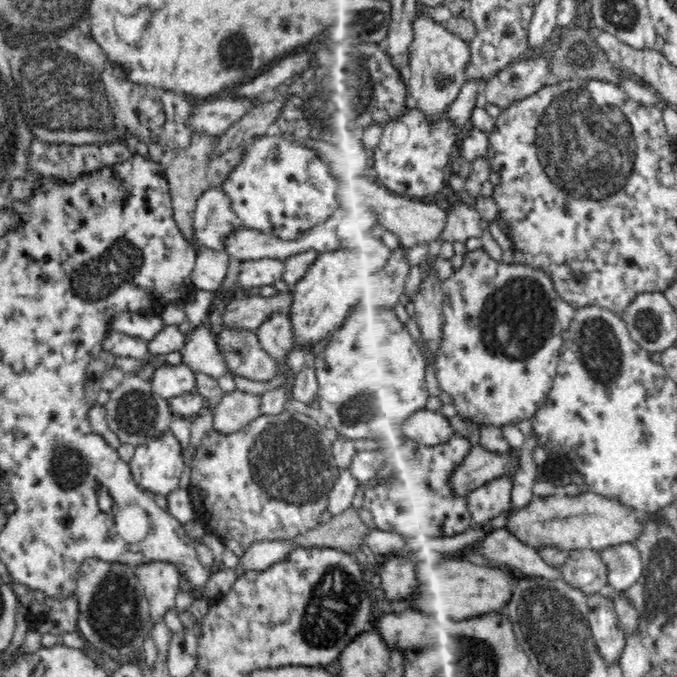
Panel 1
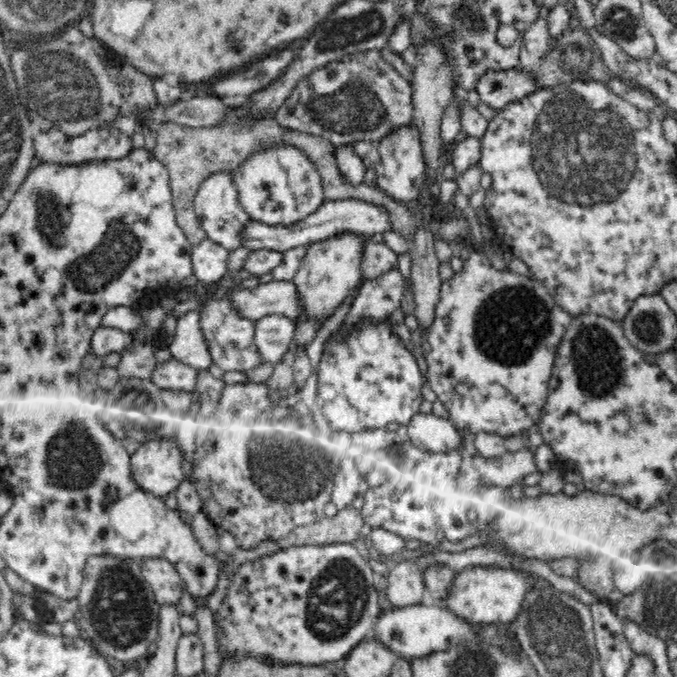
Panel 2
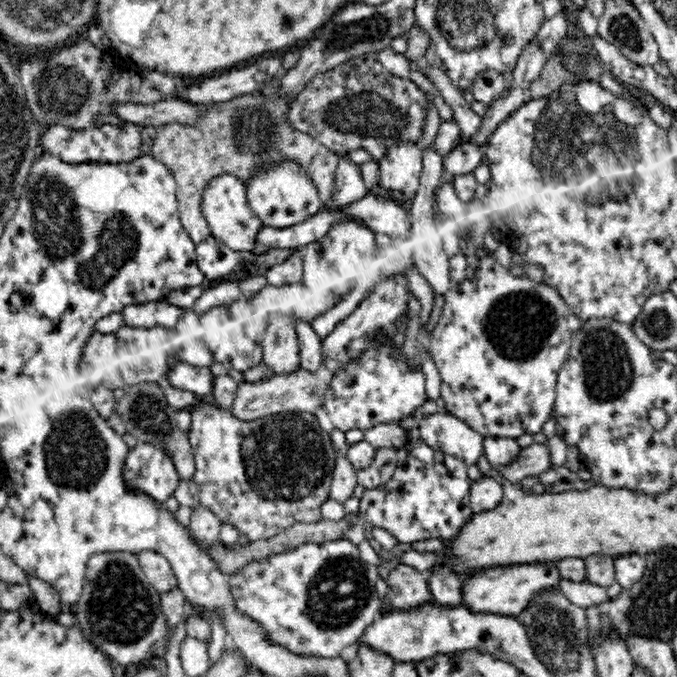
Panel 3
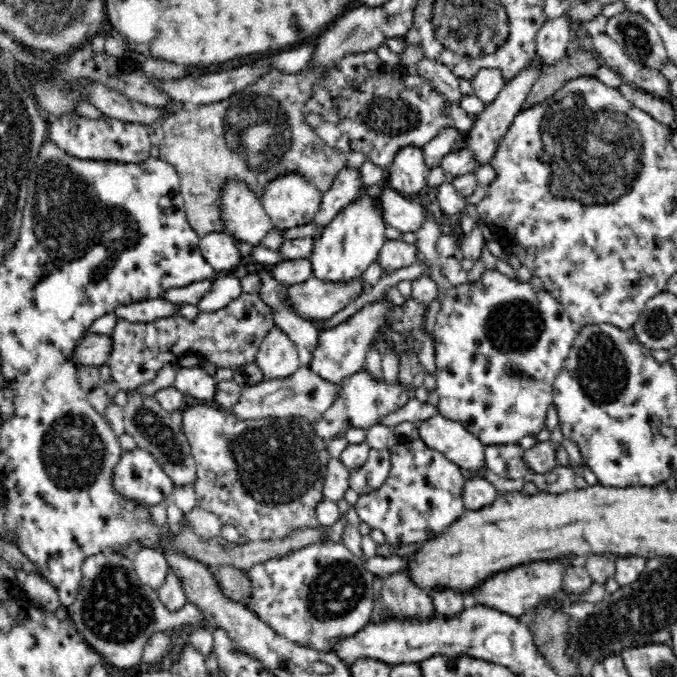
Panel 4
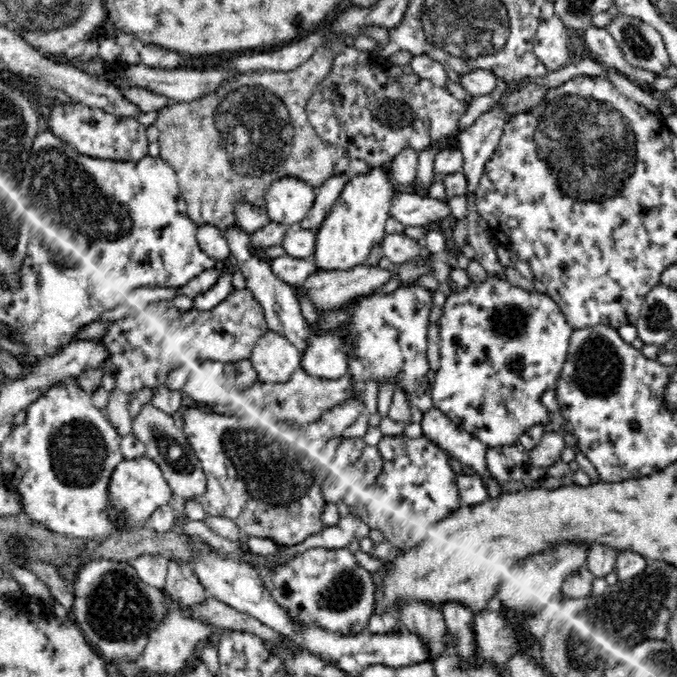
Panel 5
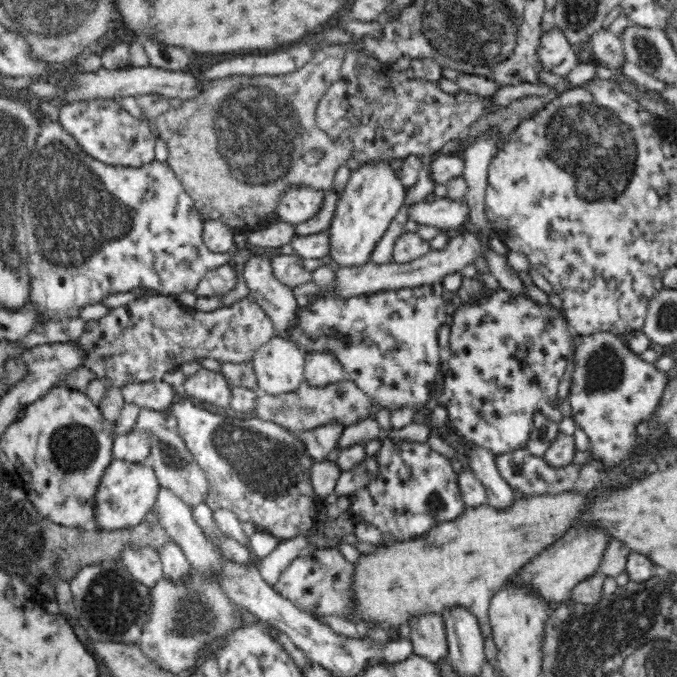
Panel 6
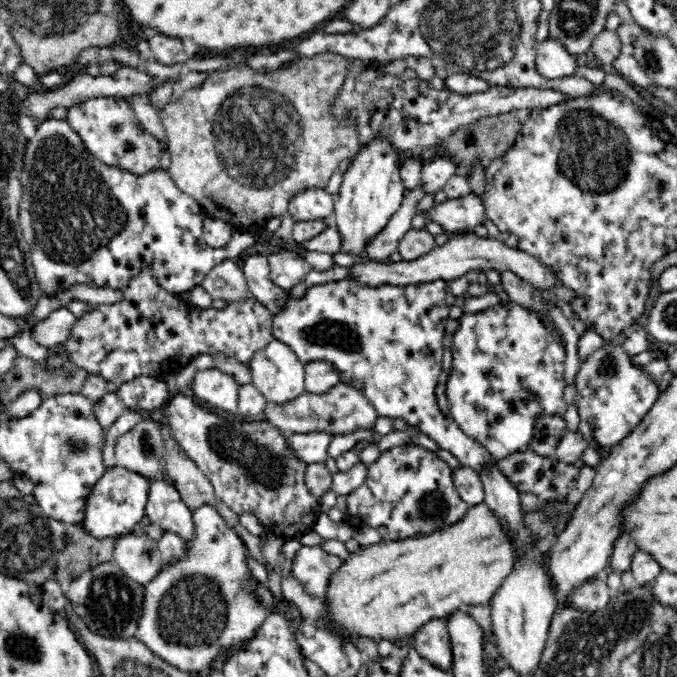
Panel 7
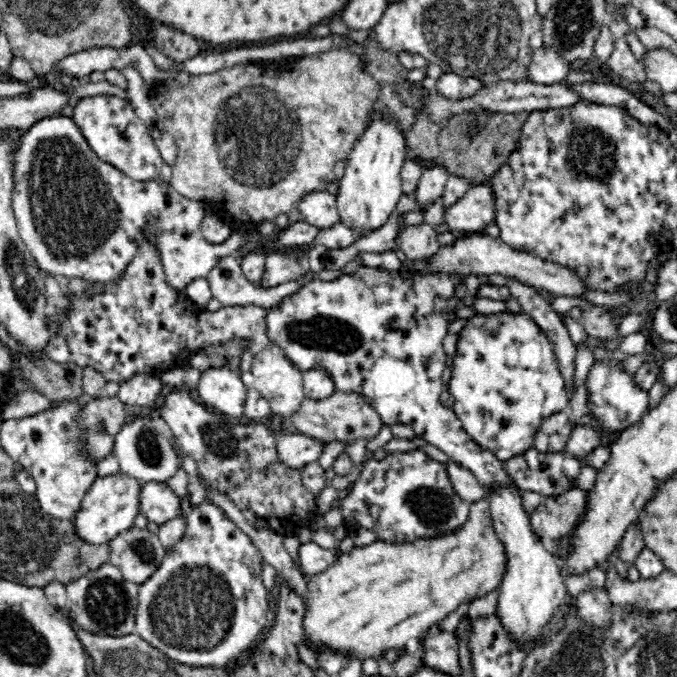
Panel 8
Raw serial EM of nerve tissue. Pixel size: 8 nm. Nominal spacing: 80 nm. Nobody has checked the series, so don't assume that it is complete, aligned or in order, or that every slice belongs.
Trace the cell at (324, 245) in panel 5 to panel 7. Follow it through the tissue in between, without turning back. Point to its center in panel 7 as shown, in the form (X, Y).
(372, 191)

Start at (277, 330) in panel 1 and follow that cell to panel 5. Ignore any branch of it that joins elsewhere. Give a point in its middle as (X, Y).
(276, 360)

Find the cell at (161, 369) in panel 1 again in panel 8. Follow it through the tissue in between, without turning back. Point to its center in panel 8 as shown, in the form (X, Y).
(219, 388)

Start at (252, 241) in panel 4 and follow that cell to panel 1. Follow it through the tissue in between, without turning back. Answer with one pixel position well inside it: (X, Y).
(213, 219)

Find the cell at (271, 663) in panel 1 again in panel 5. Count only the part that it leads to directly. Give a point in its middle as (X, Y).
(326, 588)

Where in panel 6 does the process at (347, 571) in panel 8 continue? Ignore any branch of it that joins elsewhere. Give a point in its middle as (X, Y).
(464, 562)

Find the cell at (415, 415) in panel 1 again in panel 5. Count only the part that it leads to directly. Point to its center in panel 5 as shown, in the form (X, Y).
(436, 426)

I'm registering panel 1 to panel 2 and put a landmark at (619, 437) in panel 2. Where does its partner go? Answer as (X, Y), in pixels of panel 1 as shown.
(622, 433)

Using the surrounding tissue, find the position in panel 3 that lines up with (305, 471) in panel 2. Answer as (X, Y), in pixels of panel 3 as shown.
(305, 468)

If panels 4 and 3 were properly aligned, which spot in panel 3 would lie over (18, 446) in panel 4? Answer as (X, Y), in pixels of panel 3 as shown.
(22, 444)

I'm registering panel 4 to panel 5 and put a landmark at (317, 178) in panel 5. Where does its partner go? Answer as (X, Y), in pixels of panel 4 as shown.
(321, 181)

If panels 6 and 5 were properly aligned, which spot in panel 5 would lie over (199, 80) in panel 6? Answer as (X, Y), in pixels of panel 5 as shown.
(195, 77)

